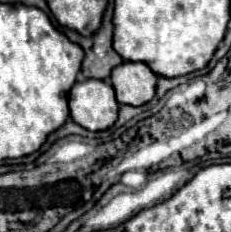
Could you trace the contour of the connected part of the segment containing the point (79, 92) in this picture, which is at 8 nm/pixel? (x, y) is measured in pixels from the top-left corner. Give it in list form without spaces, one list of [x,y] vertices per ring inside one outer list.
[[[104,80],[76,82],[68,94],[68,104],[74,122],[92,132],[110,128],[118,118],[114,90]]]

